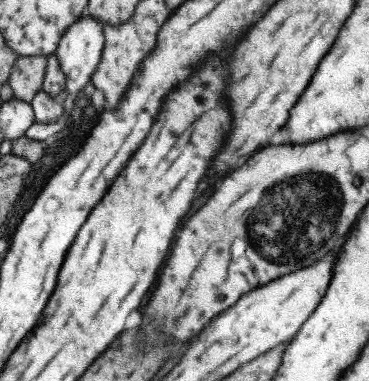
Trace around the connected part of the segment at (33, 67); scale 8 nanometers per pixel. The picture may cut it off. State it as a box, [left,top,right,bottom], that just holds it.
[8,56,46,102]

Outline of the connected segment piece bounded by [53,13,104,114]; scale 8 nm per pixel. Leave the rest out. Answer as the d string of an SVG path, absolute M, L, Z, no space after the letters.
M89 13L79 16L71 28L67 28L67 32L59 39L57 48L54 50L54 55L57 57L59 68L65 75L65 90L60 97L61 104L69 114L72 111L74 100L77 94L81 92L85 83L90 80L90 76L96 69L99 57L104 43L104 34L102 33L102 24L95 18L91 18Z

